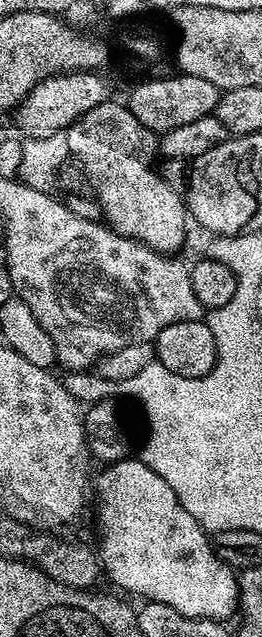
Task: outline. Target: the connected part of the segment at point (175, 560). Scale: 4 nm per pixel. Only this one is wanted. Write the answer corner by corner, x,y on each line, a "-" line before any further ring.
127,458
124,460
116,460
105,465
106,468
98,476
98,484
102,488
106,488
106,493
99,498
98,504
98,544
96,543
96,551
100,561
101,571
110,580
115,580
120,587
126,592
135,592
138,596
146,596
147,601
155,600
164,606
172,606
172,610
180,610
180,614
184,614
188,618
204,618
205,620
229,621
229,616
239,611
238,607
238,576
235,569
230,568
223,562
214,552
214,546
211,537
204,529
198,525
198,520
192,518
192,514
188,514
188,510
184,510
184,506
180,502
180,498
176,498
176,490
172,490
172,486
168,486
168,482
164,482
164,478
160,478
160,474
156,474
156,470
152,470
152,466
148,466
140,458

